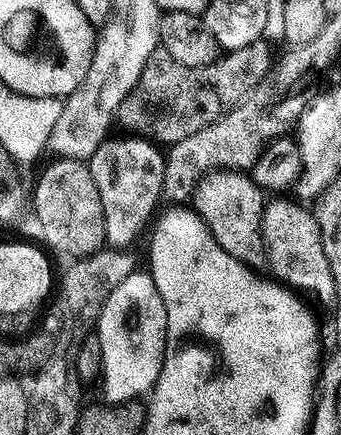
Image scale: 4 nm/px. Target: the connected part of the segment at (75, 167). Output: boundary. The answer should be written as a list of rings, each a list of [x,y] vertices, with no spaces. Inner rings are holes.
[[[55,157],[50,161],[52,163],[40,173],[35,183],[35,219],[43,234],[42,242],[52,252],[55,250],[63,255],[71,255],[72,260],[92,255],[104,246],[105,221],[97,185],[93,185],[91,168],[81,159]]]

